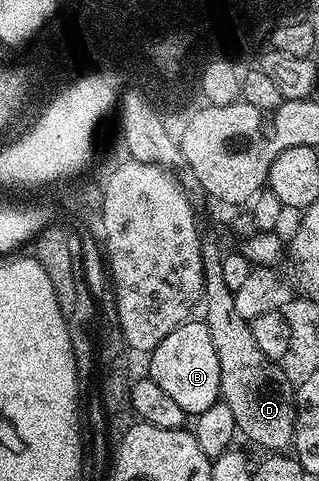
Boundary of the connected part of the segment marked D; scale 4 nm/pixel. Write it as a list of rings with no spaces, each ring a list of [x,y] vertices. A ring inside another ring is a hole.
[[[220,283],[203,286],[204,320],[220,362],[222,400],[231,408],[241,436],[267,452],[285,452],[294,438],[295,390],[281,364],[264,355],[242,315],[237,314],[234,293]]]

